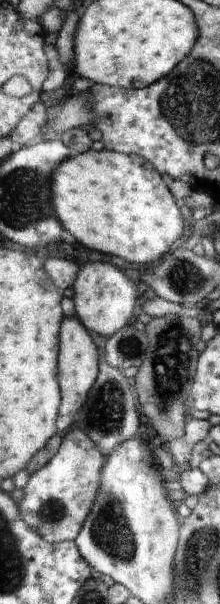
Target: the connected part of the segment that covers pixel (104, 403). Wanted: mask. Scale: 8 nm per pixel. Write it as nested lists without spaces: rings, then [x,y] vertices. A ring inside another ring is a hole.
[[[97,335],[93,337],[96,338],[96,346],[100,346],[100,374],[88,394],[88,400],[84,402],[84,406],[78,412],[76,426],[80,430],[86,431],[99,450],[110,457],[122,448],[122,443],[128,442],[137,431],[140,431],[138,430],[138,412],[136,412],[139,410],[137,393],[132,387],[131,379],[125,376],[124,371],[108,364],[108,360],[104,356],[104,345],[108,338]]]

